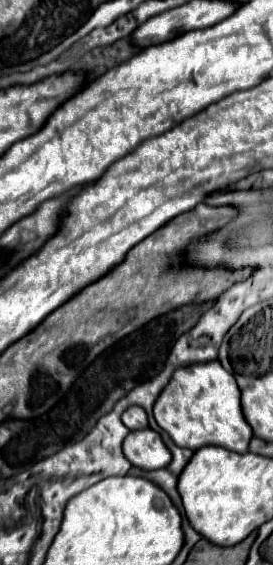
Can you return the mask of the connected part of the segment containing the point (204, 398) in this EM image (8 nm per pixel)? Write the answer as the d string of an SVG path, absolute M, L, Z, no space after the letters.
M219 361L191 363L177 367L169 383L159 393L153 415L157 425L169 433L175 445L197 451L205 445L219 445L229 451L245 453L253 437L249 423L241 413L239 387L229 371L221 367Z

